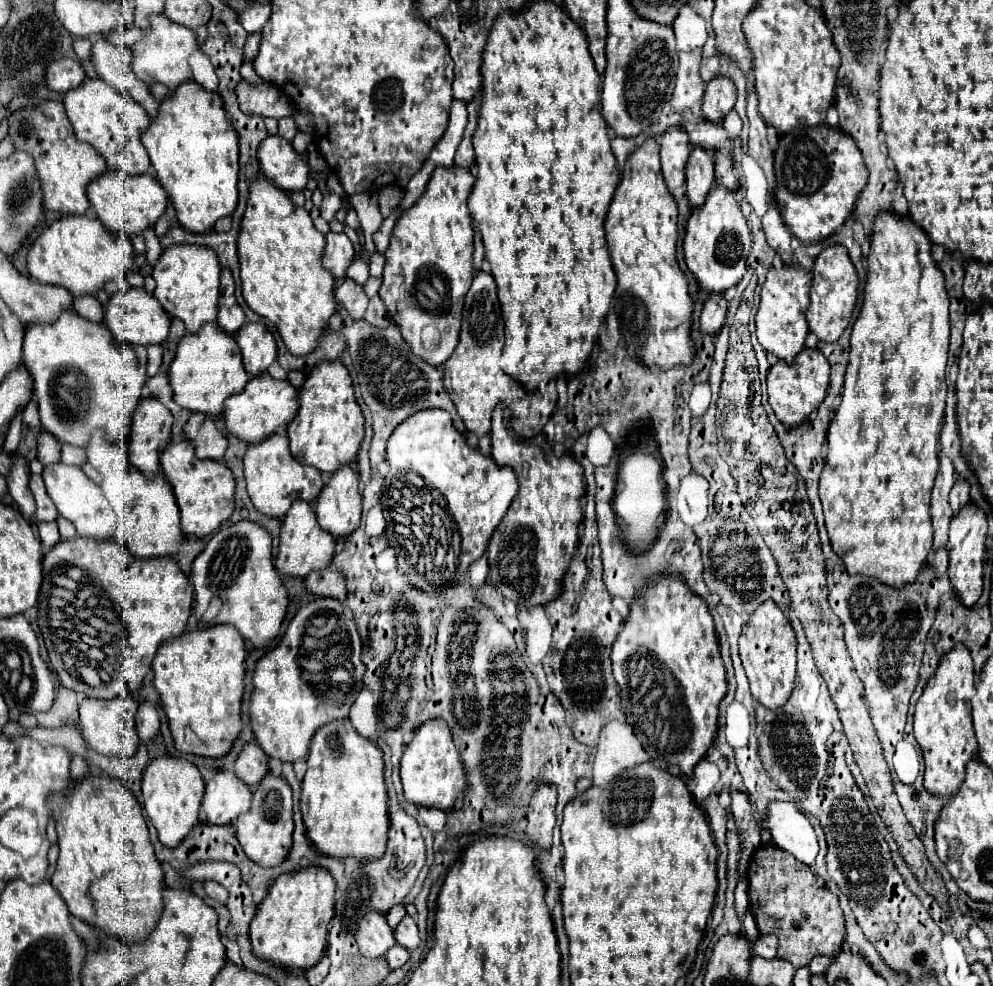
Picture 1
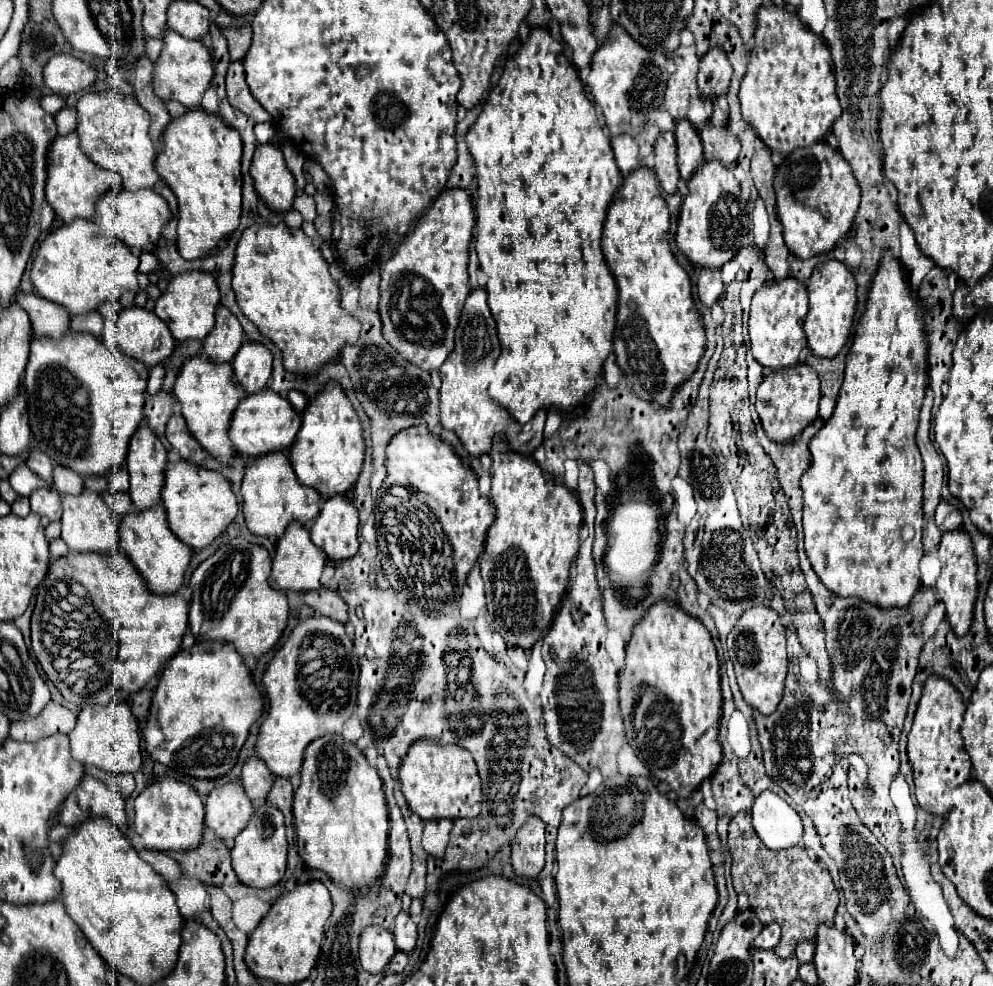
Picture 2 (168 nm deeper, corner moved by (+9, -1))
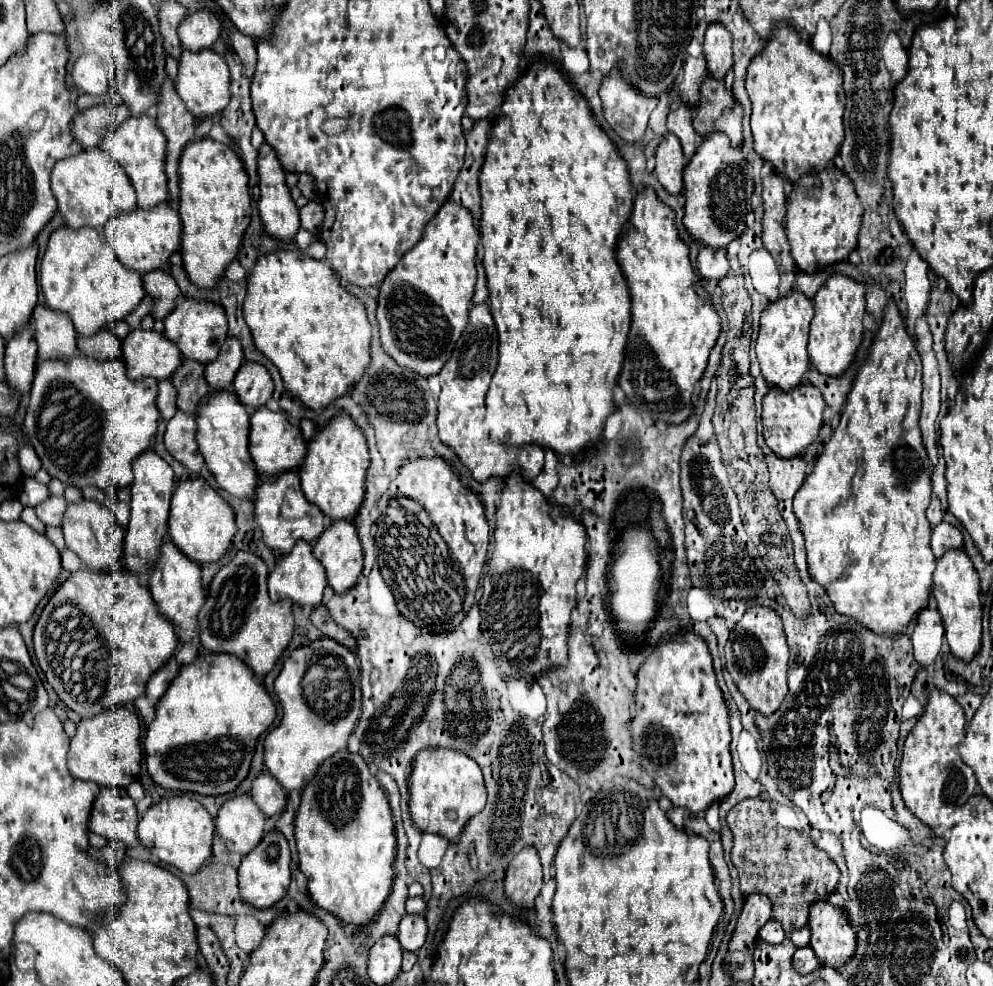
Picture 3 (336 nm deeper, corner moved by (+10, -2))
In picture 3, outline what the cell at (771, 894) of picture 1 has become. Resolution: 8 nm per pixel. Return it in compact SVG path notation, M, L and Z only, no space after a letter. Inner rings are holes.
M747 798L731 808L727 814L727 826L733 834L731 862L739 872L741 892L765 894L773 904L771 918L783 924L787 936L807 926L809 908L819 900L827 900L829 894L835 892L839 884L839 868L825 852L815 848L805 834L777 826L771 818L769 802L763 802L761 798Z

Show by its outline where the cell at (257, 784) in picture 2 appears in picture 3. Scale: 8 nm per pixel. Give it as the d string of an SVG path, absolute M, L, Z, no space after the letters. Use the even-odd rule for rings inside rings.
M261 772L251 784L251 798L265 816L277 816L287 804L287 792L269 772Z

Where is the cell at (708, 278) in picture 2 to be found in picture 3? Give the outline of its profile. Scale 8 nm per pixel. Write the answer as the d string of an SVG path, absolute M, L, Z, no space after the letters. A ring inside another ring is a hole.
M701 248L697 256L697 270L703 278L713 280L715 284L729 272L729 262L725 258L725 250Z

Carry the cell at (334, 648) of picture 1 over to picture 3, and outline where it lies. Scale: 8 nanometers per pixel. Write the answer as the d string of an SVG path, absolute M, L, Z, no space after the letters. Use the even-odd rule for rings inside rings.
M317 638L303 644L285 658L279 676L275 678L275 694L283 708L281 722L265 736L265 766L279 780L285 790L301 790L307 780L313 778L317 764L333 756L333 752L347 748L347 738L353 732L359 712L361 712L361 692L359 692L359 664L355 652L331 638Z

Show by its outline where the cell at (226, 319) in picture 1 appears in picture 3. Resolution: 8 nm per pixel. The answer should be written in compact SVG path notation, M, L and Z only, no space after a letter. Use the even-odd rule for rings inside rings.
M227 336L219 356L205 364L205 378L211 388L229 388L237 368L243 364L243 348L235 336Z

